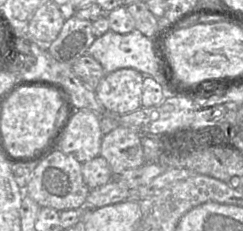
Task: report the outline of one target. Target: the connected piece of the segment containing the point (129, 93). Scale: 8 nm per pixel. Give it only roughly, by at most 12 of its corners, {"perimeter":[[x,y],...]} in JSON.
{"perimeter":[[118,69],[94,92],[106,111],[125,115],[142,107],[144,75]]}

